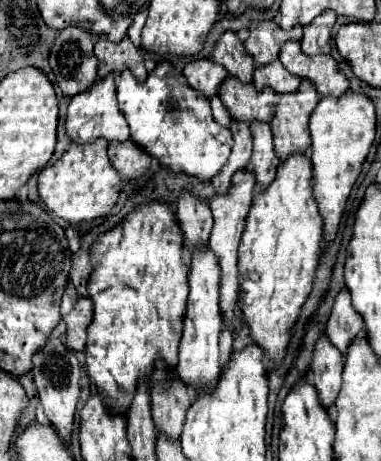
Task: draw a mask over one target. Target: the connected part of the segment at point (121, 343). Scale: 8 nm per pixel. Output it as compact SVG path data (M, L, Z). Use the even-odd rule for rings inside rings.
M141 203L129 215L123 217L113 229L101 233L89 249L91 277L87 283L87 293L95 303L95 317L89 327L87 337L87 371L91 381L97 385L101 395L107 399L113 411L127 413L131 399L135 395L135 385L141 375L151 379L153 361L157 357L165 359L169 365L177 365L177 345L181 339L181 319L187 305L187 271L183 261L185 239L177 223L175 213L167 203Z

